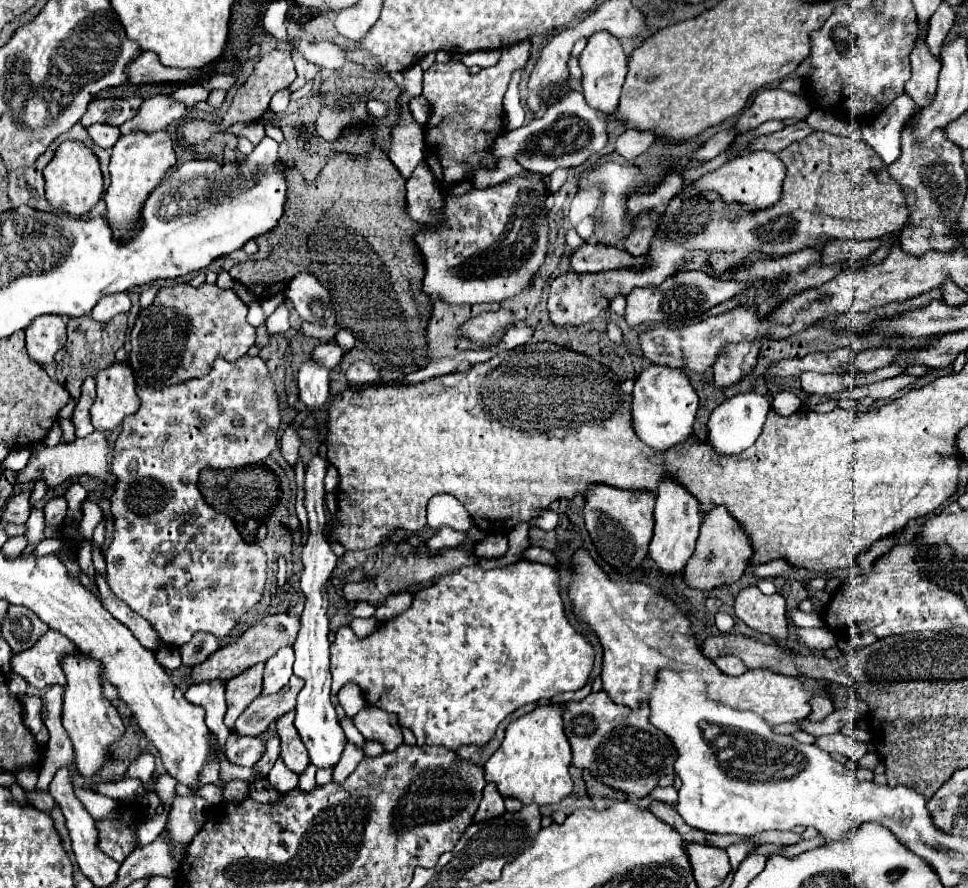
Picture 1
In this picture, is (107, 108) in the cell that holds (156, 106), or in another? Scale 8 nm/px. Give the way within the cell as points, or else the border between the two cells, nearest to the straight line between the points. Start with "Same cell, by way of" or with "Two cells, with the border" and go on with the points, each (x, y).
Two cells, with the border (118, 125), (123, 124), (126, 120), (133, 119), (139, 113), (144, 100)

